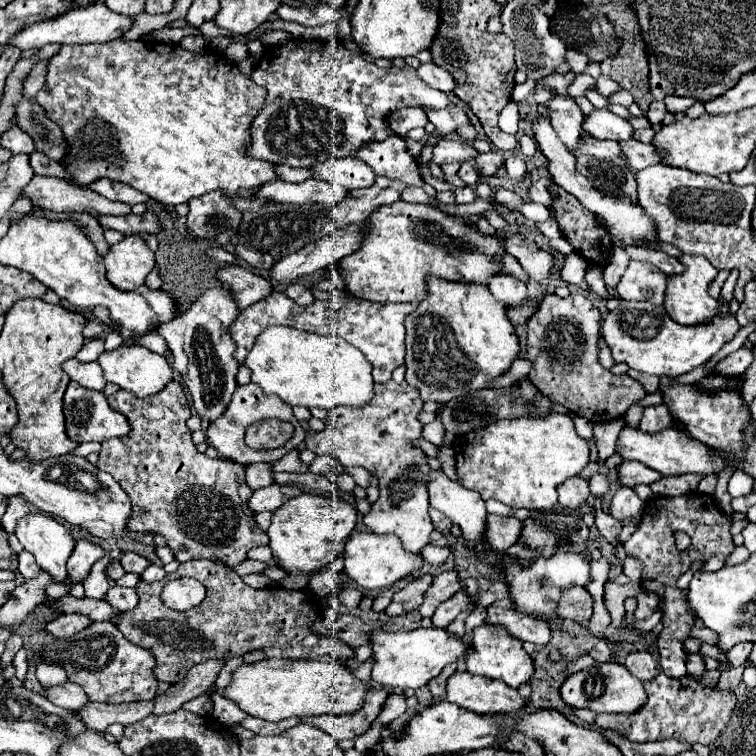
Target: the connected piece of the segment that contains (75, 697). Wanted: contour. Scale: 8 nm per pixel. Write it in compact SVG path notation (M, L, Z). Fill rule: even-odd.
M72 682L46 688L46 698L52 704L56 704L60 708L68 708L68 710L80 710L80 708L88 706L88 702L90 702L88 696L84 696L84 690Z

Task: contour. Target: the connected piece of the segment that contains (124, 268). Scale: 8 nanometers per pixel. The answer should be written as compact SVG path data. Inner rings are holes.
M124 236L104 254L108 280L120 290L136 290L154 268L154 252L140 236Z

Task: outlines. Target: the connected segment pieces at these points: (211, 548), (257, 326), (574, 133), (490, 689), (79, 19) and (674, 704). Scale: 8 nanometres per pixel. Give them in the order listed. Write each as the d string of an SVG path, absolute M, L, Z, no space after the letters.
M172 380L162 392L144 400L132 396L130 392L118 390L116 394L108 396L108 404L112 410L124 414L130 420L130 432L128 436L102 442L98 468L112 474L132 498L134 514L128 522L130 530L156 532L164 536L176 562L180 564L196 558L206 558L222 562L226 568L234 568L248 558L248 550L268 544L266 532L258 528L254 518L256 514L248 508L252 488L244 482L244 466L236 466L236 462L226 458L208 458L194 448L190 430L186 428L190 406L182 384Z
M274 292L268 298L240 312L230 326L230 336L236 342L234 356L242 364L246 360L246 352L252 350L256 336L264 332L268 326L280 324L312 334L336 334L366 354L366 358L374 366L372 374L376 382L388 382L392 378L394 368L404 364L404 336L406 336L404 320L408 314L412 314L412 310L416 310L416 304L398 304L398 302L380 304L380 302L360 300L350 292L344 292L342 296L336 294L328 300L314 300L308 306L300 306L284 292Z
M554 96L548 102L548 110L556 136L566 144L570 152L578 148L580 134L582 134L582 110L578 108L578 104L570 98Z
M454 672L448 678L448 700L460 708L478 714L514 712L524 706L518 690L506 686L500 680L488 680L484 676L472 676L470 672Z
M96 2L90 6L80 6L68 10L64 16L58 16L54 20L36 22L28 28L24 28L20 34L16 34L10 44L18 46L20 50L28 48L42 48L44 44L92 44L92 42L110 42L116 38L122 38L124 32L128 32L134 24L134 16L120 16L118 12L112 12L104 2Z
M658 664L658 674L652 680L644 682L644 690L648 694L646 704L634 714L598 714L596 726L612 728L614 732L626 736L630 742L652 742L676 738L688 744L700 742L710 746L724 726L728 726L732 710L736 706L736 694L732 690L720 690L704 686L700 680L692 676L670 678Z

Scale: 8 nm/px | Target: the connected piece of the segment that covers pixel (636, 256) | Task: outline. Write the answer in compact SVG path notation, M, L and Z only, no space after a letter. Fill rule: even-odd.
M632 246L632 248L626 248L628 250L628 254L630 254L630 258L632 260L640 260L640 262L652 262L656 268L660 268L664 274L680 274L680 272L684 272L684 266L676 260L676 258L672 258L672 256L668 256L668 254L664 254L664 252L660 252L660 250L648 250L648 248L638 248L638 246Z

